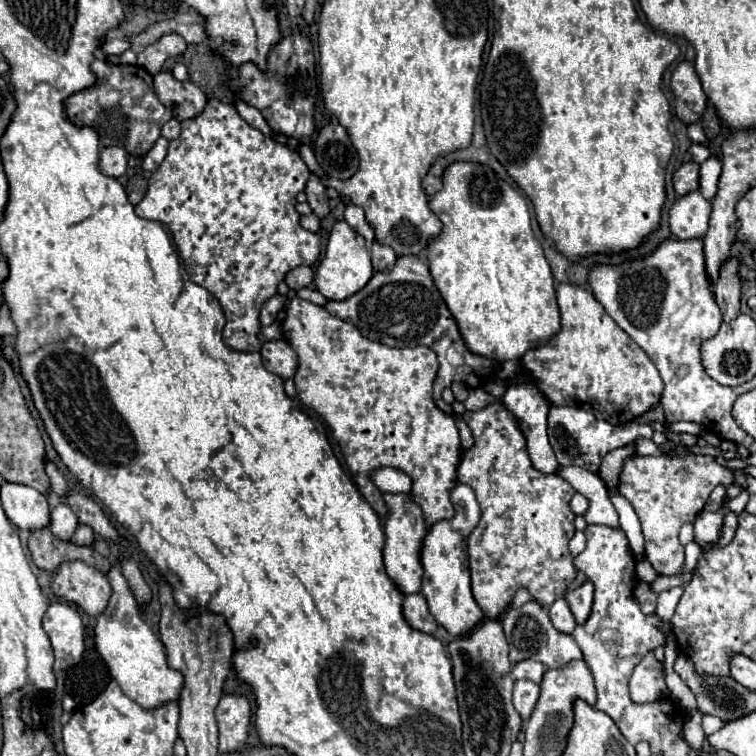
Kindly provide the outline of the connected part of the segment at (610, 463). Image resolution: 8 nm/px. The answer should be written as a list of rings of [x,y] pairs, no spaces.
[[[627,445],[627,447],[619,447],[615,451],[609,451],[605,457],[603,457],[603,463],[601,463],[601,477],[605,479],[605,483],[613,483],[613,487],[617,489],[619,485],[619,473],[621,473],[621,467],[623,467],[623,461],[627,457],[631,457],[635,453],[633,445]]]

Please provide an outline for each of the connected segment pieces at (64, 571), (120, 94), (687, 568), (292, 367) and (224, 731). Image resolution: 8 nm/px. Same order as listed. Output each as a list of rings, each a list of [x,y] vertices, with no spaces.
[[[83,561],[61,563],[57,571],[51,573],[51,589],[61,601],[75,603],[91,617],[103,613],[111,597],[107,577]]]
[[[99,59],[93,63],[93,73],[97,75],[97,83],[65,101],[71,121],[95,127],[105,147],[119,145],[131,155],[145,155],[161,137],[161,127],[173,117],[155,95],[153,75],[139,65],[113,65]]]
[[[691,541],[689,545],[685,545],[685,563],[683,563],[681,575],[685,575],[685,573],[691,573],[691,571],[695,571],[699,555],[701,555],[701,549],[699,549],[699,545],[697,545],[695,541]]]
[[[285,339],[279,341],[269,341],[263,343],[261,349],[261,357],[263,357],[263,365],[267,371],[279,375],[281,379],[291,379],[299,367],[297,355],[295,351],[287,345]]]
[[[225,695],[215,709],[215,719],[219,727],[219,753],[239,751],[249,731],[249,701],[239,695]]]

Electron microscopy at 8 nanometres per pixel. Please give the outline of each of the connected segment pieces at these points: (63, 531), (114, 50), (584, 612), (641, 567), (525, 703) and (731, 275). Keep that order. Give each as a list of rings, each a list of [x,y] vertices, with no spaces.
[[[65,503],[51,509],[51,525],[49,525],[49,529],[51,529],[51,533],[55,537],[59,537],[63,541],[69,541],[71,535],[75,533],[75,529],[77,529],[77,525],[79,525],[77,515]]]
[[[105,39],[101,45],[101,51],[107,55],[121,55],[127,49],[131,49],[131,43],[125,39]]]
[[[585,581],[583,585],[579,585],[577,589],[571,589],[565,593],[565,599],[577,619],[577,623],[583,623],[589,613],[591,613],[591,605],[593,605],[593,583]]]
[[[641,559],[641,561],[637,563],[637,575],[639,575],[639,579],[645,581],[645,583],[653,583],[653,581],[659,577],[659,575],[655,575],[655,569],[651,567],[651,563],[645,561],[645,559]]]
[[[529,679],[515,681],[515,685],[513,685],[513,705],[519,711],[519,715],[523,717],[523,721],[529,719],[537,699],[539,699],[539,685],[537,683],[531,683]]]
[[[729,257],[721,269],[715,287],[715,299],[723,313],[723,321],[731,321],[739,315],[741,307],[741,275],[739,275],[739,257]]]

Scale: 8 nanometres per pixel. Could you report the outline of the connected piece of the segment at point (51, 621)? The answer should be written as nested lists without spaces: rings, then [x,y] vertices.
[[[51,603],[45,617],[43,629],[51,641],[55,663],[53,669],[61,671],[73,667],[81,661],[85,643],[83,643],[83,623],[75,607],[67,603]]]

